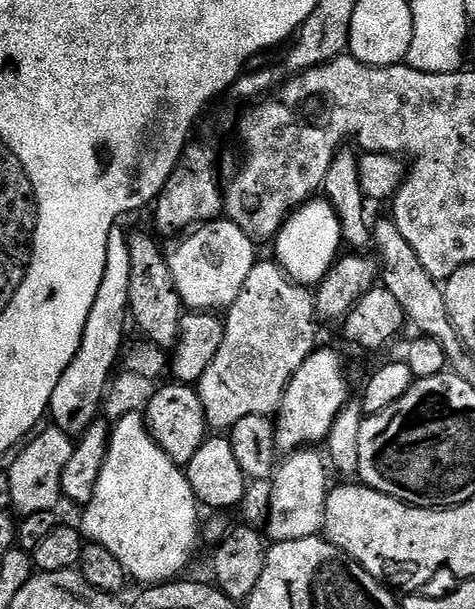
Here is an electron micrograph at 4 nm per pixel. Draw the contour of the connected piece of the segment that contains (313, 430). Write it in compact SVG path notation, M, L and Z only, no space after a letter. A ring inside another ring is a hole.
M313 350L302 368L298 368L298 372L294 372L288 382L284 399L280 401L280 409L275 415L277 451L295 452L315 447L315 442L323 443L334 420L349 401L348 378L344 375L343 360L332 350Z

